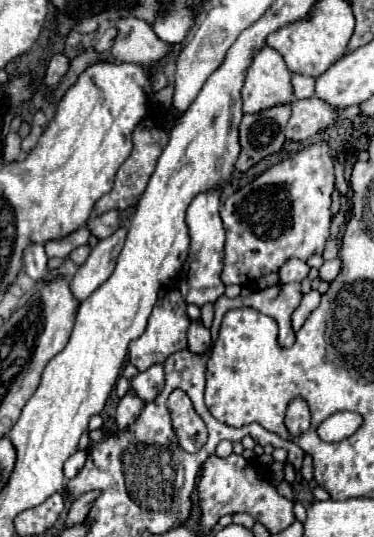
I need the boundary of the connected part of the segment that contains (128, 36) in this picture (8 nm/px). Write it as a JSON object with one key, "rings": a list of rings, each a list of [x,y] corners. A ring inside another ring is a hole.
{"rings":[[[122,17],[116,23],[118,35],[114,39],[114,45],[110,49],[112,57],[116,61],[128,61],[128,63],[144,63],[152,65],[168,53],[168,45],[164,45],[156,33],[152,33],[150,25],[136,17]]]}

